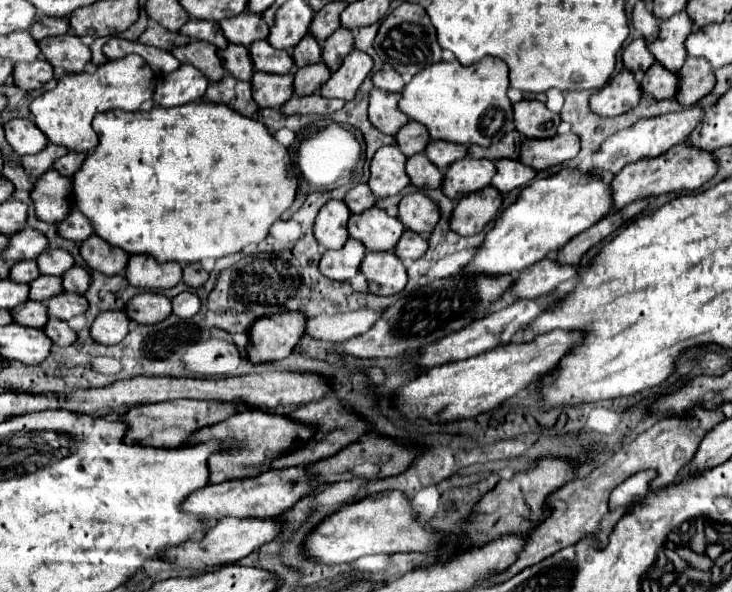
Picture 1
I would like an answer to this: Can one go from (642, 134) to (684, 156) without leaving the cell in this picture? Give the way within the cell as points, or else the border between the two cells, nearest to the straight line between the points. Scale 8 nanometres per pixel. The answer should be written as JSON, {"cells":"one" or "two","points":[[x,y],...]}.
{"cells":"two","points":[[611,179],[630,163],[635,163],[645,158],[656,158],[658,155],[663,155],[666,151],[669,151],[672,147],[686,142]]}

